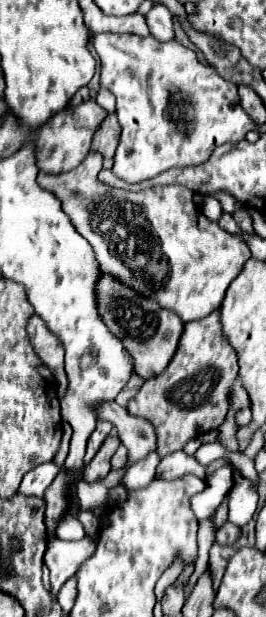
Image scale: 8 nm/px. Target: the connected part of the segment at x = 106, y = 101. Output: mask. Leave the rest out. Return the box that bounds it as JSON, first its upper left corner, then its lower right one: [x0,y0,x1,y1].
[95,88,115,114]

